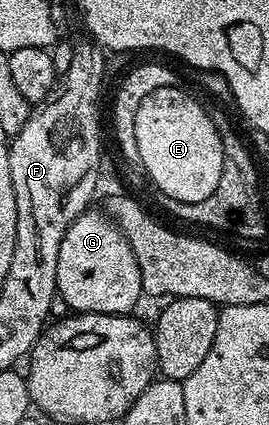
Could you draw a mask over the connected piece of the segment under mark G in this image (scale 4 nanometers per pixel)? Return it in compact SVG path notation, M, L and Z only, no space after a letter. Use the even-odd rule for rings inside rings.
M87 211L68 227L56 259L57 296L74 313L126 315L144 294L140 267L126 236L105 212Z

